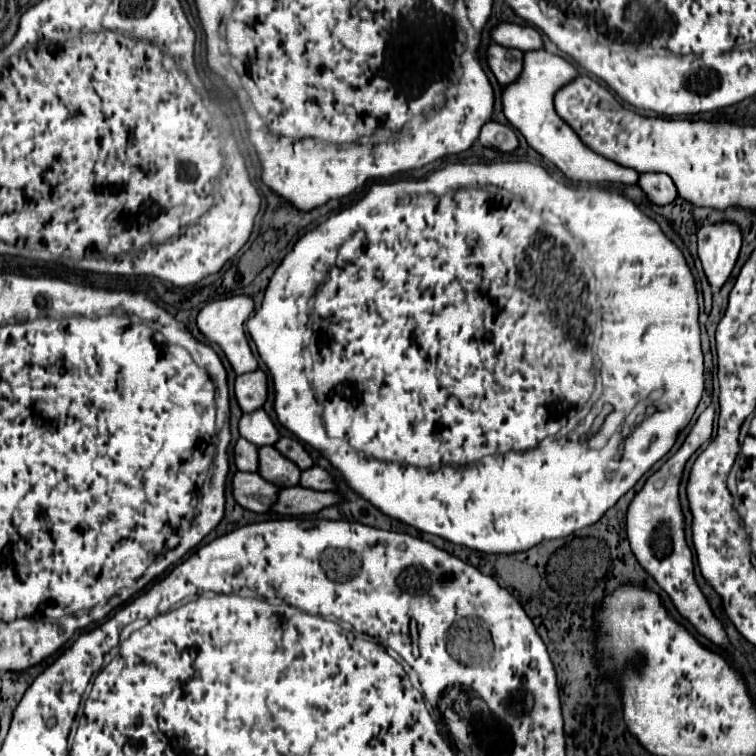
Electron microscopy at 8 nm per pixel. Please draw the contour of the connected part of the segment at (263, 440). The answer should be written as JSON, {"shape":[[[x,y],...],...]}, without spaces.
{"shape":[[[262,408],[242,414],[242,418],[238,422],[238,432],[242,438],[246,438],[248,442],[252,442],[258,448],[272,446],[278,440],[278,430]]]}

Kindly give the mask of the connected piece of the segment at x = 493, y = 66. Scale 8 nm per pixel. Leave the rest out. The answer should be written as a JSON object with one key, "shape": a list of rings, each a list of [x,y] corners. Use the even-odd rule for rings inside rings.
{"shape":[[[490,44],[486,52],[486,62],[500,84],[510,84],[518,78],[522,70],[522,52],[514,48],[510,50],[506,46]],[[510,52],[512,52],[512,62],[510,62]]]}

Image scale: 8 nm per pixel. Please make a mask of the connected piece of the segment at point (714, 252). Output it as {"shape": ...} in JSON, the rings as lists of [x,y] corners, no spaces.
{"shape":[[[736,222],[704,224],[698,230],[698,258],[712,292],[720,290],[728,280],[742,246],[742,232]]]}

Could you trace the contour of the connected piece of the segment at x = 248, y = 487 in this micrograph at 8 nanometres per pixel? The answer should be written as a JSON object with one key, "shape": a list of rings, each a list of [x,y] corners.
{"shape":[[[236,472],[232,478],[232,496],[234,500],[252,512],[268,512],[276,502],[278,486],[262,480],[256,472]]]}

